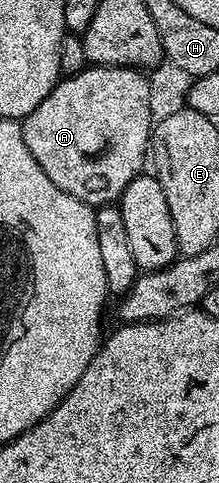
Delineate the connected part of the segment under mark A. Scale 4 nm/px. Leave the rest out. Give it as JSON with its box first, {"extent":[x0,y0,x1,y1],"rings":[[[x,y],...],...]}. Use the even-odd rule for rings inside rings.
{"extent":[22,65,153,208],"rings":[[[88,65],[81,72],[60,77],[49,96],[22,119],[25,148],[29,148],[33,160],[41,164],[45,176],[49,176],[61,192],[77,196],[77,200],[92,208],[118,203],[128,184],[144,169],[153,123],[149,106],[150,81],[142,72],[134,65]]]}

